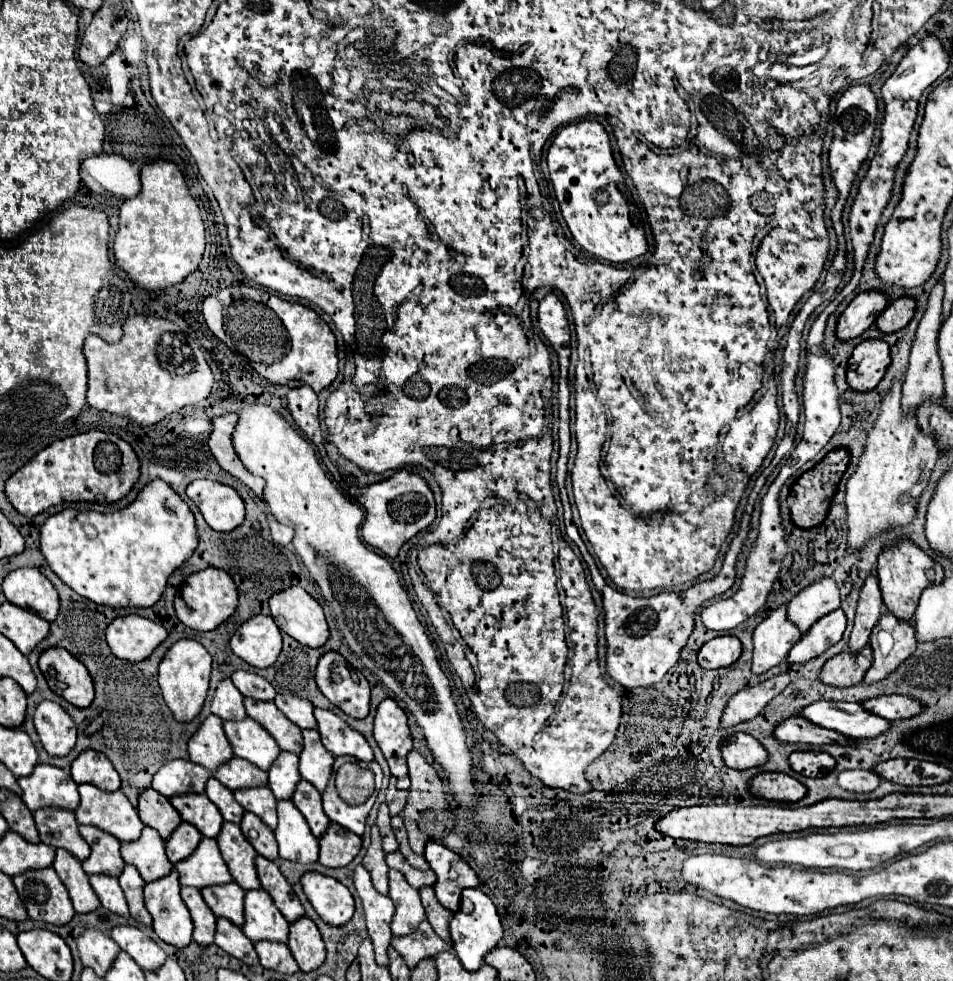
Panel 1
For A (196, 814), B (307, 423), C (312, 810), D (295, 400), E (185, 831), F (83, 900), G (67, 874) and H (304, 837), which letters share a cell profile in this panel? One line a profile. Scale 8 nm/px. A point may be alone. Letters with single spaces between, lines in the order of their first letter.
A
B D
C
E
F G
H

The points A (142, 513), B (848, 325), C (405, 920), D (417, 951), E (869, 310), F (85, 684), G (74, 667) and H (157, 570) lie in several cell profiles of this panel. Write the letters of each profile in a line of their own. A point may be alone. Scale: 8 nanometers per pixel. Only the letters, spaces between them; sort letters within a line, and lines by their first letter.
A H
B E
C
D
F G

